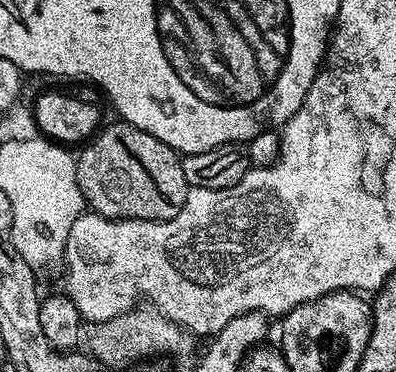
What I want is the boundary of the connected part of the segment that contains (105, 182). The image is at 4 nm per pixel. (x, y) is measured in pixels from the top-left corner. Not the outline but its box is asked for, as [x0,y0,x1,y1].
[76,123,190,220]

